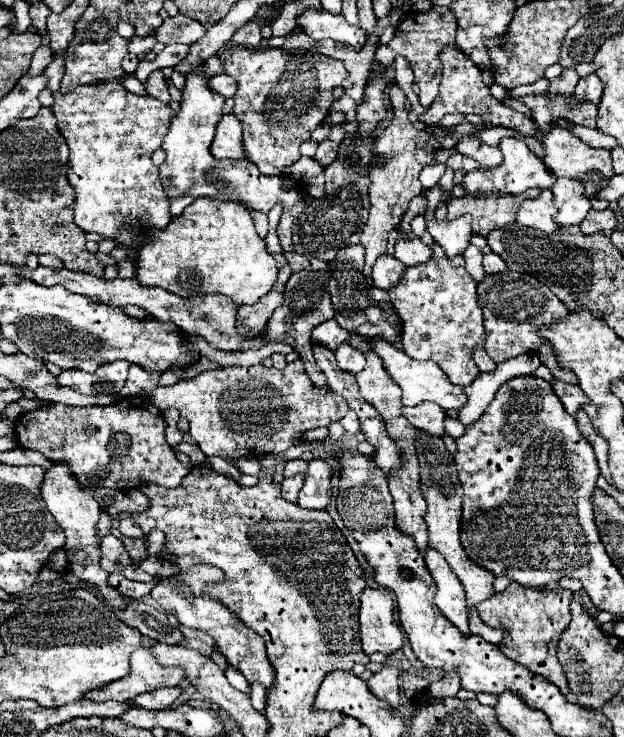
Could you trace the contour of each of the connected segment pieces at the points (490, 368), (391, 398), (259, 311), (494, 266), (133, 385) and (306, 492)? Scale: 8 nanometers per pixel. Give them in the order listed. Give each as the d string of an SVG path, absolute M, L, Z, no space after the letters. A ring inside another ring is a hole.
M476 350L476 352L474 352L474 362L478 364L478 368L480 368L482 372L494 372L494 370L496 370L496 364L492 362L492 358L490 358L484 350Z
M364 352L366 368L358 372L356 380L360 386L360 394L366 402L370 402L386 424L394 418L402 416L402 390L390 376L386 376L386 368L382 368L382 358L374 356L374 352Z
M286 264L280 272L278 272L278 280L272 288L270 294L262 296L256 304L252 306L240 306L238 308L238 332L242 332L242 336L258 336L258 332L262 332L266 328L268 318L272 316L272 312L282 306L282 292L284 286L290 278L290 266Z
M488 254L484 256L484 272L486 274L498 274L498 272L506 272L506 262L502 258L498 258L498 254Z
M138 364L130 366L128 380L124 384L124 390L116 398L126 398L126 396L148 396L156 386L158 386L160 374L148 372Z
M320 458L312 460L306 472L306 482L298 494L298 504L302 508L324 510L330 504L332 496L330 480L332 480L332 468Z

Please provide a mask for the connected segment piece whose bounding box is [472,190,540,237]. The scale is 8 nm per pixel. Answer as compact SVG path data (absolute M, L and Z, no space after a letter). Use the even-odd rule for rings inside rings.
M526 190L518 196L478 196L472 198L472 232L487 237L490 230L516 222L516 210L524 198L538 196L540 190Z

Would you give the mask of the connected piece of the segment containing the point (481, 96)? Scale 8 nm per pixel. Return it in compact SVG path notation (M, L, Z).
M448 44L442 52L440 52L440 60L442 60L442 82L440 82L440 94L438 98L426 108L426 112L422 112L418 116L420 122L428 124L428 126L434 126L438 124L446 114L452 114L452 112L462 112L462 114L480 114L484 118L486 124L494 124L494 126L506 126L506 128L516 128L518 132L526 134L526 136L534 136L536 134L536 124L508 108L504 102L498 102L496 98L490 96L490 88L482 82L482 72L480 68L456 46L456 44Z

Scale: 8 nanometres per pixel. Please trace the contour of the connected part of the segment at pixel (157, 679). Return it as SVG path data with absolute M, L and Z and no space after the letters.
M150 646L138 648L130 656L130 664L132 664L132 672L128 676L112 682L100 690L88 692L86 698L94 700L94 702L106 702L106 700L124 702L124 700L130 700L148 690L156 690L156 688L164 688L164 686L182 686L186 682L182 668L174 668L174 666L162 668L154 660Z

